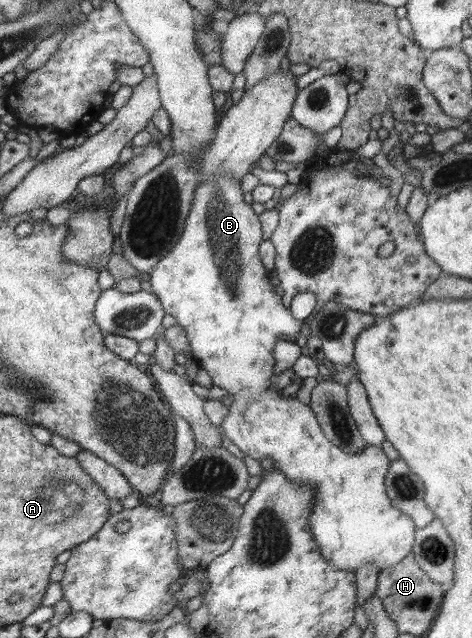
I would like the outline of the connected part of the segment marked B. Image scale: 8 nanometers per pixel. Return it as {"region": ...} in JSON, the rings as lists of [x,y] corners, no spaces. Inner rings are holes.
{"region":[[[213,173],[213,175],[207,177],[195,191],[195,199],[192,202],[191,213],[188,216],[183,237],[180,238],[180,241],[175,245],[175,249],[171,250],[171,253],[164,257],[164,259],[161,259],[161,262],[149,273],[151,290],[155,291],[156,295],[159,296],[164,306],[164,311],[168,312],[168,315],[173,315],[177,319],[177,324],[185,329],[185,333],[193,349],[193,359],[198,366],[200,366],[199,369],[207,371],[212,381],[214,381],[213,386],[225,389],[228,396],[233,398],[232,406],[228,407],[229,414],[224,418],[224,422],[222,422],[224,435],[244,452],[245,455],[250,455],[250,457],[259,461],[264,459],[264,457],[272,457],[272,459],[274,459],[274,468],[281,469],[288,476],[288,479],[291,479],[297,484],[312,486],[315,489],[314,511],[312,512],[309,522],[312,535],[315,536],[315,540],[319,543],[320,551],[323,552],[323,556],[329,563],[332,563],[333,566],[341,570],[351,572],[358,570],[360,566],[367,566],[368,564],[379,567],[380,570],[394,566],[395,563],[402,561],[413,551],[414,533],[416,533],[417,527],[414,527],[415,523],[411,516],[404,514],[391,504],[391,499],[387,495],[386,477],[387,471],[391,467],[391,459],[389,459],[389,456],[382,447],[370,445],[360,453],[344,453],[344,451],[336,447],[333,443],[330,443],[325,437],[310,405],[300,403],[296,397],[286,398],[286,396],[282,394],[282,391],[272,389],[271,379],[274,377],[274,367],[276,363],[273,356],[274,344],[282,339],[282,337],[284,337],[284,339],[286,339],[286,337],[298,337],[298,335],[300,335],[300,329],[302,329],[303,321],[294,319],[292,313],[290,313],[290,309],[288,309],[286,305],[282,307],[283,301],[280,301],[280,297],[278,297],[278,295],[274,293],[274,289],[272,289],[273,285],[270,285],[270,281],[268,281],[268,271],[264,269],[263,260],[259,255],[260,244],[265,240],[262,239],[262,228],[262,220],[258,219],[258,215],[252,211],[252,207],[246,205],[244,199],[242,199],[239,179],[237,179],[237,177],[231,177],[231,175],[223,175],[223,173]]]}

